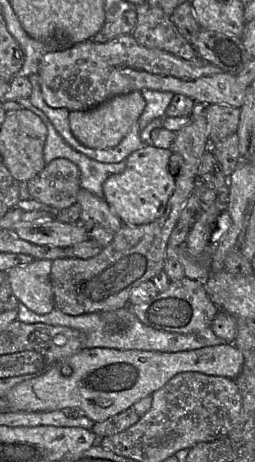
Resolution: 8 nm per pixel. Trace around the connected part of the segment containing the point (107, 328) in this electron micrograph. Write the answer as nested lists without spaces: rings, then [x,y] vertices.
[[[18,303],[17,311],[17,320],[26,324],[44,323],[53,326],[66,326],[79,331],[81,335],[83,335],[83,349],[114,348],[118,350],[179,352],[228,344],[217,337],[210,327],[192,334],[180,334],[153,329],[144,325],[136,315],[131,312],[128,306],[113,311],[70,316],[56,308],[48,314],[36,314],[25,305]]]

